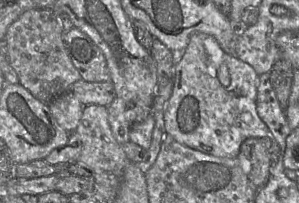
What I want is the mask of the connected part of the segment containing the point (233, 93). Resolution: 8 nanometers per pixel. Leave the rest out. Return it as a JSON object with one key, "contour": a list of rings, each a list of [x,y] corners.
{"contour":[[[193,32],[186,49],[177,56],[173,91],[164,111],[166,134],[203,153],[238,158],[244,140],[270,136],[256,109],[258,80],[251,65],[225,52],[213,36]]]}

